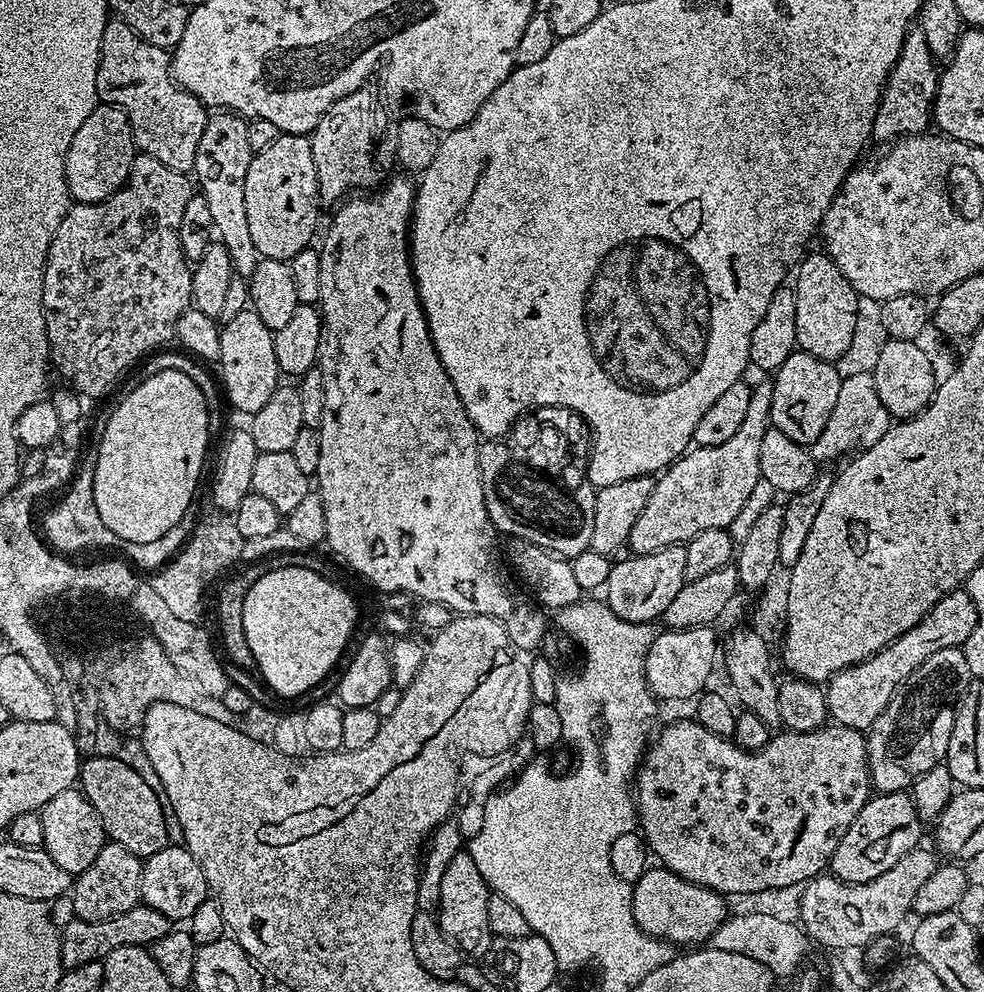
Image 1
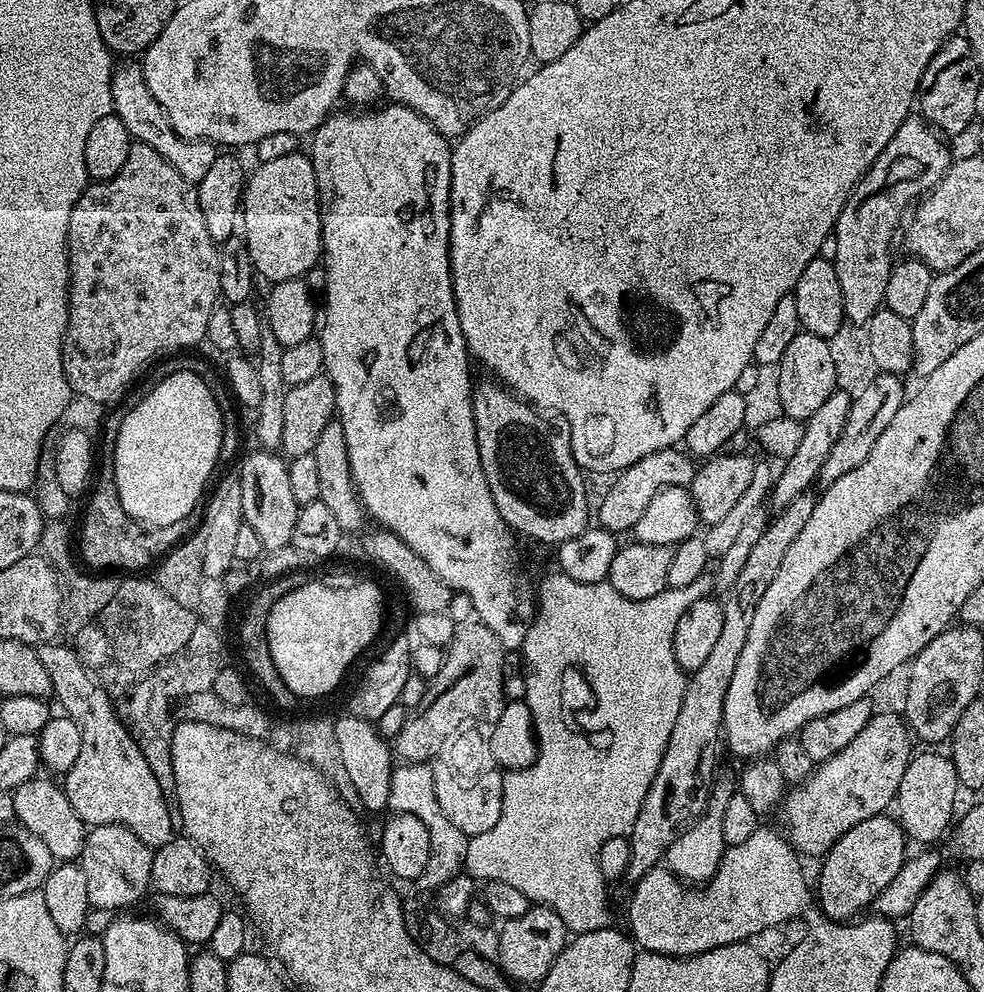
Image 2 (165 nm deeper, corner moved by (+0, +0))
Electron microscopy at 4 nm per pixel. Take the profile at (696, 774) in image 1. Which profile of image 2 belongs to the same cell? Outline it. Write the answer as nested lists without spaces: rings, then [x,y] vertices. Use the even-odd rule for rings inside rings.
[[[880,711],[872,715],[870,722],[866,722],[866,726],[862,726],[862,730],[858,730],[858,738],[854,738],[854,742],[850,742],[850,746],[846,746],[838,754],[834,754],[834,758],[825,760],[823,764],[815,765],[814,771],[808,779],[785,791],[784,799],[780,801],[778,817],[780,816],[781,822],[784,823],[782,832],[789,843],[805,857],[820,858],[825,852],[832,849],[834,842],[838,842],[838,838],[842,838],[842,834],[846,834],[846,830],[850,830],[855,824],[866,818],[881,815],[887,809],[884,807],[895,801],[902,774],[905,773],[907,764],[914,755],[912,744],[914,745],[914,737],[909,732],[903,715],[896,713],[895,716],[892,712]]]

